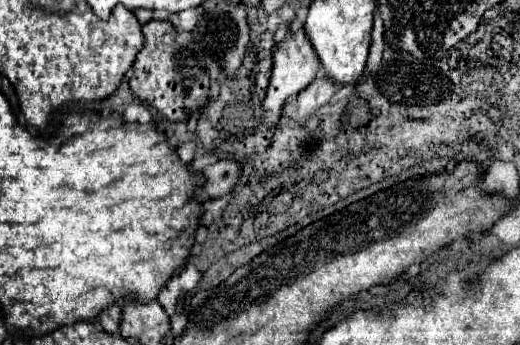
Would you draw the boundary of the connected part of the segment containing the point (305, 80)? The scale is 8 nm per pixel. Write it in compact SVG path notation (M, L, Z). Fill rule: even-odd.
M288 31L284 41L280 41L280 49L274 51L274 67L272 67L272 77L270 77L270 87L266 93L266 99L262 103L264 107L264 121L268 127L276 127L276 123L282 117L282 111L288 103L290 97L298 95L304 91L318 75L320 61L316 61L316 53L312 53L312 45L308 45L308 39L304 37L304 31Z

